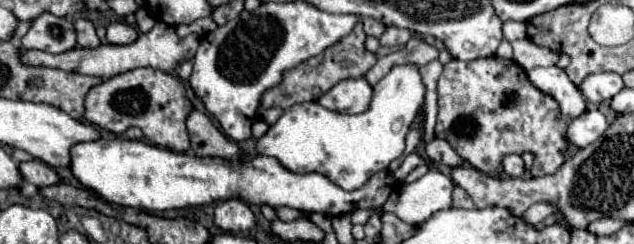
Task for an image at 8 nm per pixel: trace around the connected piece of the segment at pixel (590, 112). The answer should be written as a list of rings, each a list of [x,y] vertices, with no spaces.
[[[591,107],[591,109],[585,109],[579,117],[571,119],[569,129],[565,131],[565,137],[573,147],[587,147],[597,137],[601,137],[607,127],[609,123],[605,115],[599,109]]]

